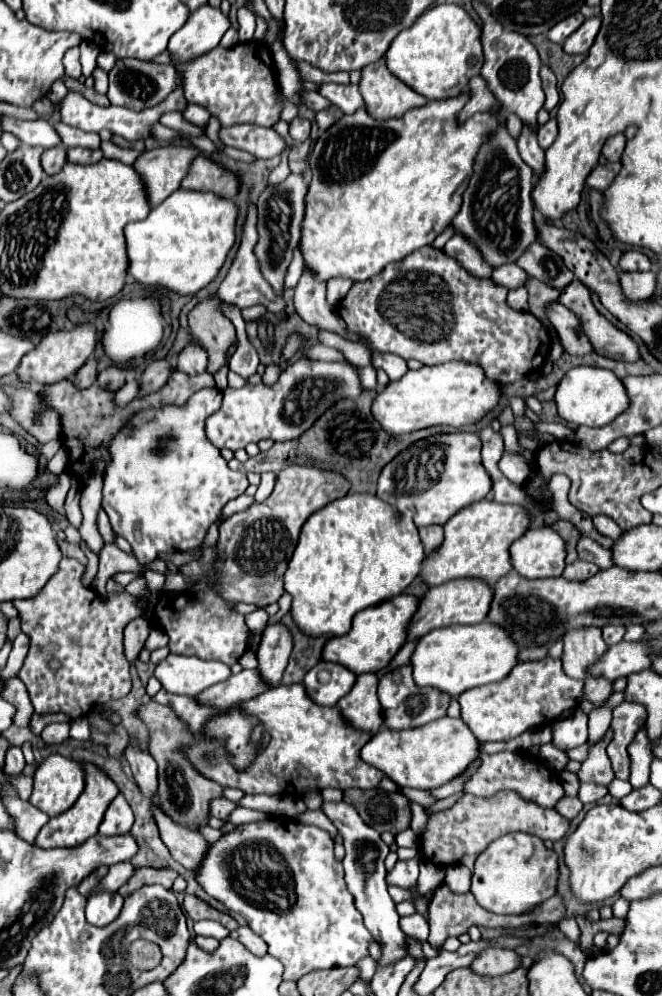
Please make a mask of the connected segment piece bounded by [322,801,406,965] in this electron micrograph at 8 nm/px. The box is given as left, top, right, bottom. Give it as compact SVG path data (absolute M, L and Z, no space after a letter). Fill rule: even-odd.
M344 801L342 803L324 803L322 811L330 817L330 821L338 829L338 835L342 837L342 845L346 849L346 857L342 861L344 871L346 871L346 883L348 883L350 893L354 895L358 911L364 915L364 925L382 943L384 957L378 963L380 965L396 963L398 959L402 959L406 955L406 951L404 951L404 933L398 925L400 917L396 913L392 897L388 895L388 887L384 881L384 877L386 877L384 859L390 849L380 839L380 833L374 831L372 827L368 827L366 823L362 823L362 817L358 815L358 811L354 811L354 807L350 807L348 803L344 803Z

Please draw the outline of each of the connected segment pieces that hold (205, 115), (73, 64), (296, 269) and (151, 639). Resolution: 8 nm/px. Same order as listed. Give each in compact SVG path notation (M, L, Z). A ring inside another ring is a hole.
M190 105L184 113L184 119L188 119L190 123L194 123L194 125L198 125L198 127L202 127L202 129L206 129L208 127L208 119L210 119L210 113L204 109L204 107L198 107L198 105Z
M72 47L72 49L66 51L66 55L64 55L64 69L66 69L66 75L68 75L68 77L78 79L78 77L82 75L80 49L78 49L78 47Z
M298 243L298 245L294 247L292 263L290 263L288 271L286 271L283 291L289 288L294 289L296 287L302 275L302 267L304 267L304 263L302 263L302 251L300 251L300 243Z
M154 627L152 631L150 631L150 635L148 635L148 639L146 639L146 649L148 651L154 651L154 649L158 649L158 647L166 647L168 645L168 635L160 629L160 627Z

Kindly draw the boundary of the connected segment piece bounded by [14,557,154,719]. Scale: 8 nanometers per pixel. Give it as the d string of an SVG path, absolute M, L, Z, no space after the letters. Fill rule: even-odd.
M64 557L54 579L42 589L42 595L14 601L22 631L30 637L30 651L18 679L26 685L36 713L62 711L76 719L88 715L96 703L124 697L132 687L130 665L124 655L124 629L148 611L140 607L140 601L146 605L154 603L148 597L128 591L108 593L108 597L102 599L92 587L82 583L84 573L86 567L78 559ZM48 647L54 647L54 651L46 651ZM50 659L62 663L56 673L48 669Z

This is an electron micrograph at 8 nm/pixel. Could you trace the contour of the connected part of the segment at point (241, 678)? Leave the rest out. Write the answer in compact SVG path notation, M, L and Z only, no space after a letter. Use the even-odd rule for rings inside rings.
M244 669L238 675L230 675L230 679L202 691L202 695L198 695L196 699L200 703L228 709L238 701L244 701L244 699L264 693L266 689L270 689L270 683L266 683L266 679L262 679L258 669L250 669L250 671Z

